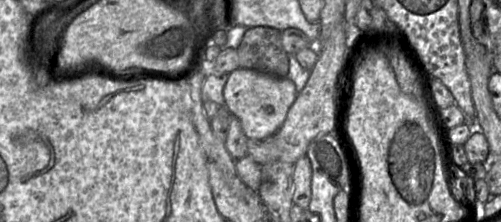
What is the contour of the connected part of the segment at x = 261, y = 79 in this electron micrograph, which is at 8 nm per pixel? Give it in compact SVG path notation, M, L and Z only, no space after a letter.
M238 68L229 74L223 95L226 108L232 116L240 120L246 136L254 140L265 140L276 134L283 125L298 92L290 79Z

